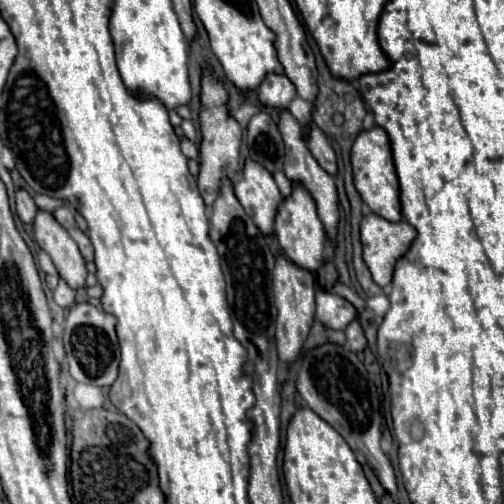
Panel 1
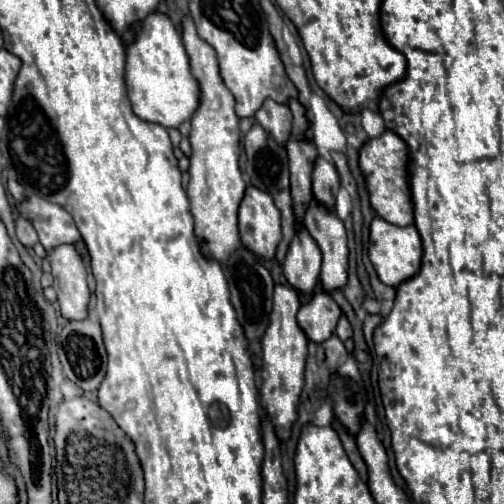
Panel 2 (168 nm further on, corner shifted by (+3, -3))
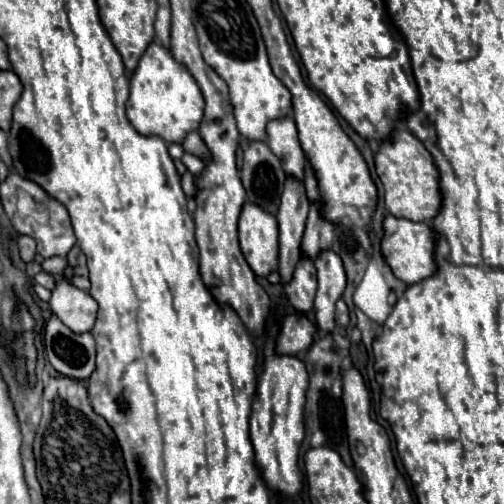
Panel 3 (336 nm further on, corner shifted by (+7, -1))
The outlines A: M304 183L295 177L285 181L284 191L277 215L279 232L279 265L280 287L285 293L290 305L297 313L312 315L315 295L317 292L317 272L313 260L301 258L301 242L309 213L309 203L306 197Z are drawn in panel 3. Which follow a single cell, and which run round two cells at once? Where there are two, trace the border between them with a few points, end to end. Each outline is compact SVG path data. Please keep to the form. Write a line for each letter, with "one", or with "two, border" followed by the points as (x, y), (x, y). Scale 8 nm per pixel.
A: two, border (300, 257), (295, 264), (291, 279), (281, 287)

